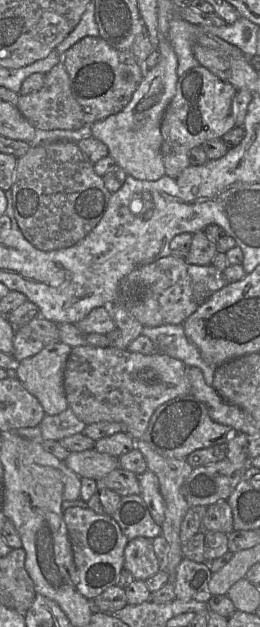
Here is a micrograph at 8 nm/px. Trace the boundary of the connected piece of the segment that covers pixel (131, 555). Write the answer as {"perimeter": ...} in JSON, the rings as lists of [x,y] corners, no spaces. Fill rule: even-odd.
{"perimeter":[[[137,537],[128,541],[124,550],[123,568],[131,573],[136,580],[146,580],[162,569],[157,558],[152,540]]]}

